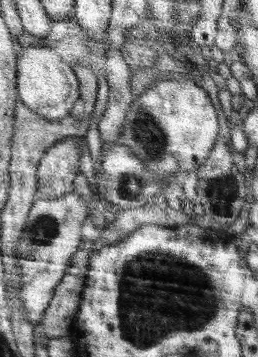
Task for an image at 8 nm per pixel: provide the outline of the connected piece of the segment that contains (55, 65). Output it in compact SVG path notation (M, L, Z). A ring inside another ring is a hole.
M29 46L20 49L19 89L21 92L21 99L29 107L32 107L32 110L35 110L38 114L52 120L58 120L70 115L72 106L75 106L74 102L79 100L78 80L76 80L72 68L60 60L58 53L46 46Z

